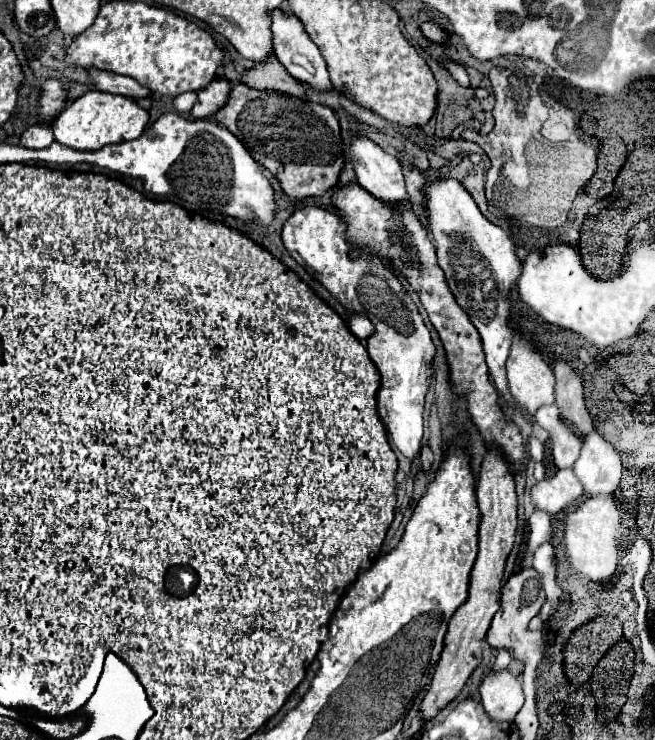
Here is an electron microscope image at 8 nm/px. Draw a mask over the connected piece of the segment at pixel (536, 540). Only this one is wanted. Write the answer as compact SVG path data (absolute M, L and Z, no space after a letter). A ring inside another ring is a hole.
M536 509L536 511L530 515L528 525L530 525L530 533L528 533L526 557L530 557L540 543L550 541L550 535L552 535L552 517L550 517L546 511Z

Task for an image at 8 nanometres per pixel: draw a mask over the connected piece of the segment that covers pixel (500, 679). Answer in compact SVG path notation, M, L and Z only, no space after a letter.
M508 669L490 671L480 685L480 697L488 717L494 721L514 721L524 705L520 679Z

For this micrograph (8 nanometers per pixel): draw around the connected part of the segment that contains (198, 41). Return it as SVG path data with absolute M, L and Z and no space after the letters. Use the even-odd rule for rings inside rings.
M108 1L100 7L96 21L66 47L64 63L126 75L160 95L180 95L206 87L216 77L222 57L210 33L168 9L140 1Z

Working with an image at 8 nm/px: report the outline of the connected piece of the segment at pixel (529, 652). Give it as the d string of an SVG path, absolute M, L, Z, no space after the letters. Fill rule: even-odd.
M528 567L528 569L520 569L506 581L506 585L502 587L502 605L500 605L498 613L494 615L488 635L486 635L486 641L490 647L510 649L512 655L524 663L524 675L528 675L526 685L530 683L532 687L534 687L534 679L536 679L536 667L538 667L540 659L544 657L544 649L546 649L542 633L528 631L530 619L540 611L542 603L546 601L540 579L542 579L542 575L536 569Z

